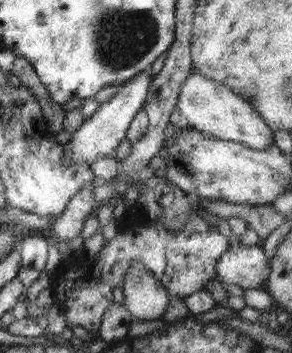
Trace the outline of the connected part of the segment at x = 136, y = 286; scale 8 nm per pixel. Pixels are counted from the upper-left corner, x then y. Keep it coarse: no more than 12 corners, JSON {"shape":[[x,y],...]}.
{"shape":[[142,264],[121,287],[134,319],[159,322],[170,293]]}

